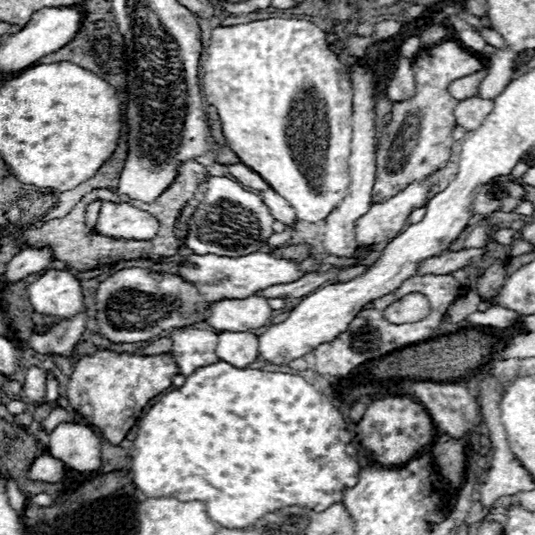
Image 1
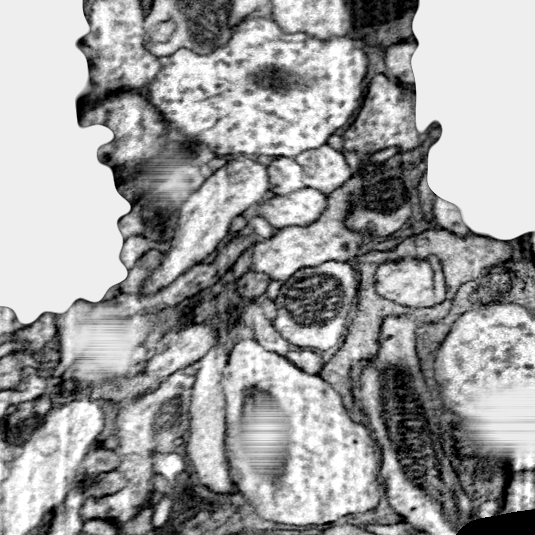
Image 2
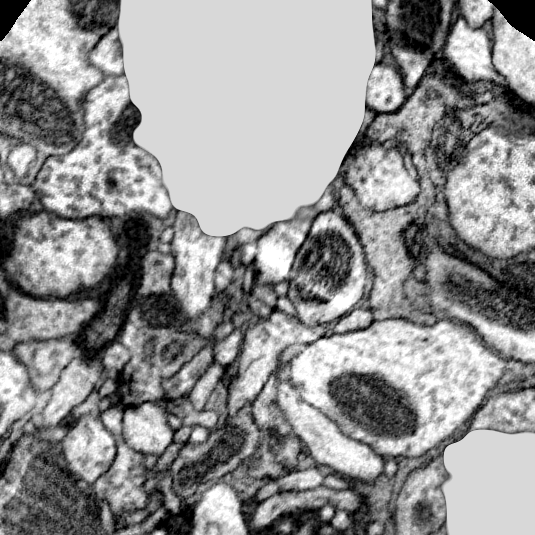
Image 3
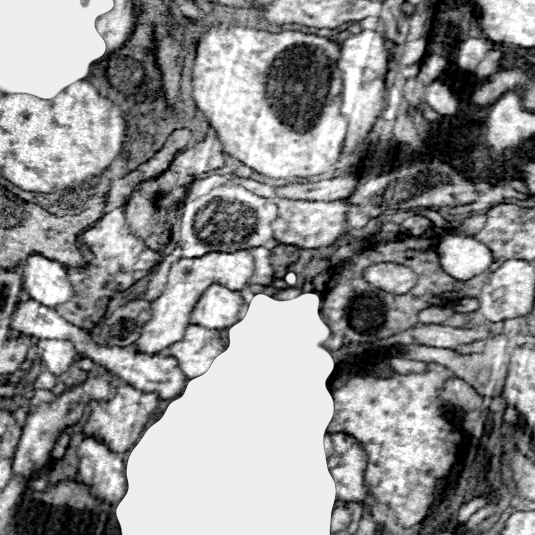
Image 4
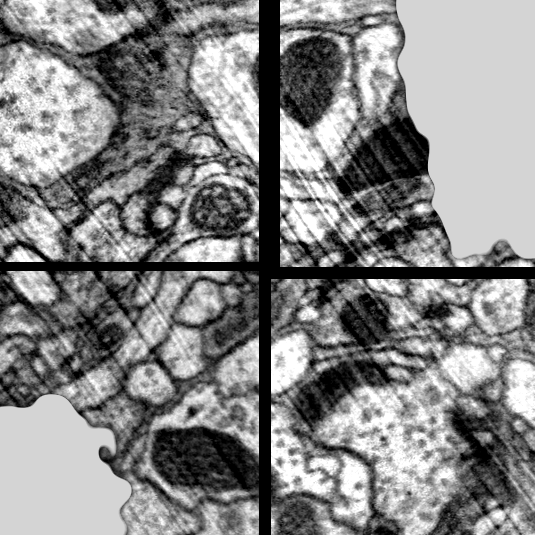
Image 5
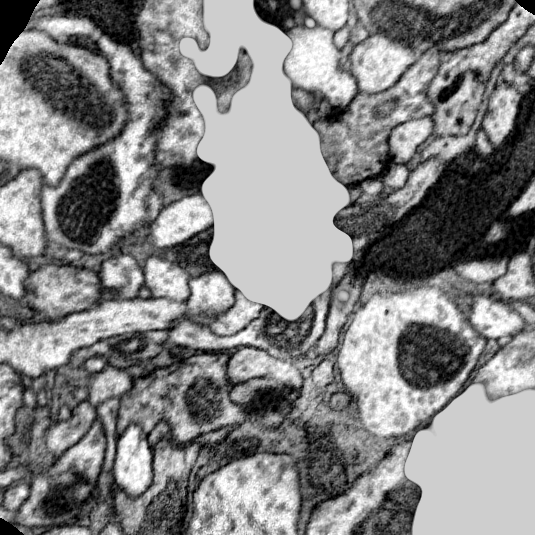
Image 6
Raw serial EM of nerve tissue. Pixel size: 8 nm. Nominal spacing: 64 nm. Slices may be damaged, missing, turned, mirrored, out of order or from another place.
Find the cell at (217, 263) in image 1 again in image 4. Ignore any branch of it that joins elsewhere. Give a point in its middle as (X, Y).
(190, 277)

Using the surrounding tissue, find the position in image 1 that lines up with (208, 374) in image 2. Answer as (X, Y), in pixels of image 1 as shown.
(356, 194)

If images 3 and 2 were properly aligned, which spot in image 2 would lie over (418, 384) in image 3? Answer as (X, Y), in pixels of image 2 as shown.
(312, 461)

